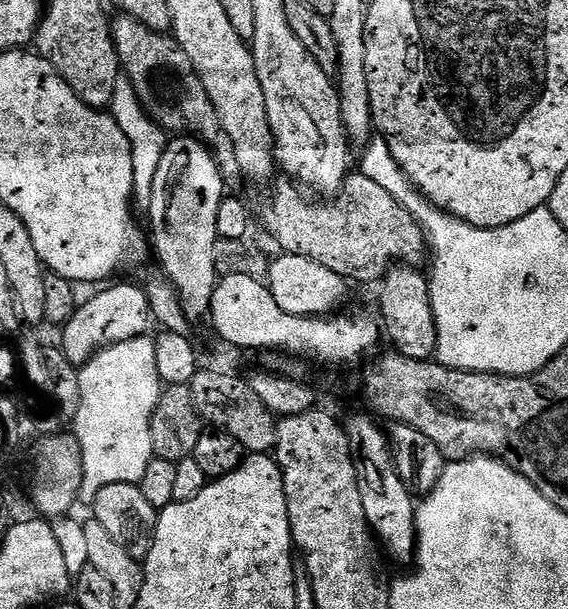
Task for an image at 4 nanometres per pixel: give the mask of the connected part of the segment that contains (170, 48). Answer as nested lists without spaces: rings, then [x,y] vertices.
[[[120,17],[120,20],[112,23],[112,40],[123,74],[134,85],[140,104],[148,111],[150,118],[164,128],[165,132],[187,133],[208,144],[225,180],[239,180],[241,174],[236,146],[230,137],[226,137],[218,121],[218,113],[214,113],[214,105],[210,105],[210,97],[206,97],[206,89],[196,76],[190,57],[186,57],[175,38],[171,34],[150,29],[137,19]]]

